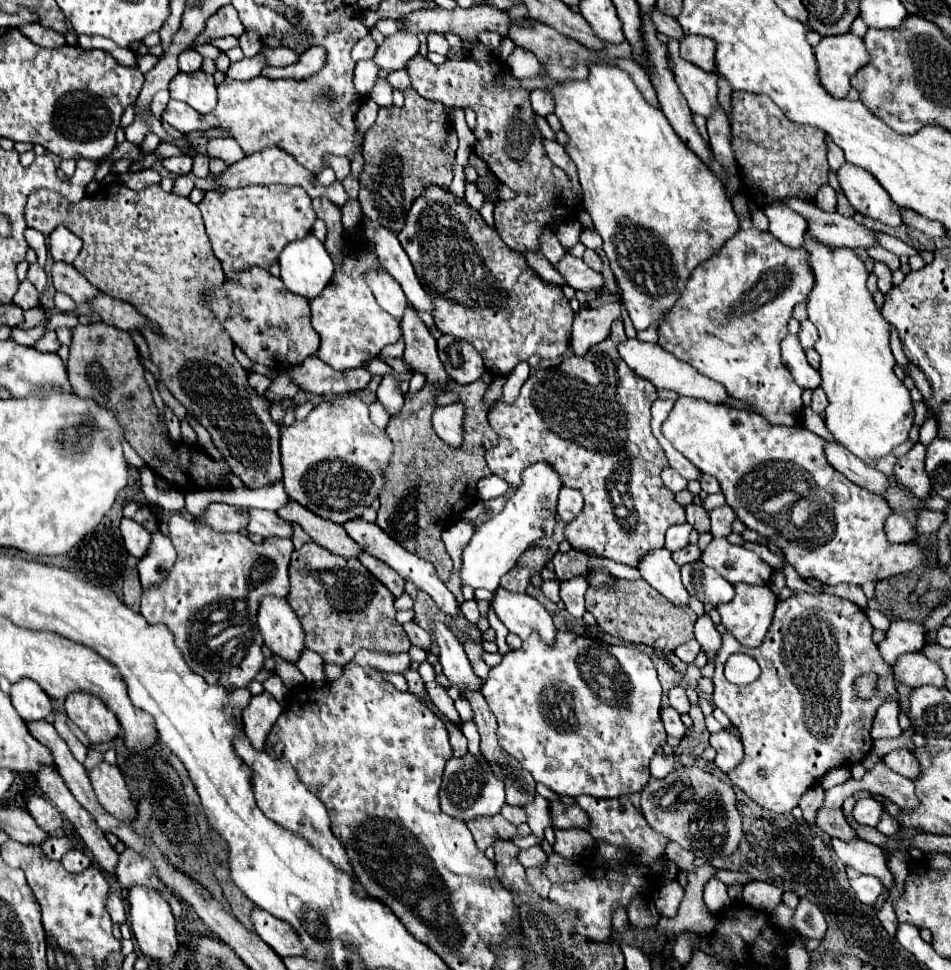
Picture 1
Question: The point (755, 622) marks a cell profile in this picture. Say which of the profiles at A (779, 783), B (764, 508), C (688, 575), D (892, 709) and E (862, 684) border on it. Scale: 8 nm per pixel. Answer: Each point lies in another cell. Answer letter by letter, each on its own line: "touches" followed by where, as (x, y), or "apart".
A: touches (763, 637)
B: apart
C: touches (731, 599)
D: apart
E: apart

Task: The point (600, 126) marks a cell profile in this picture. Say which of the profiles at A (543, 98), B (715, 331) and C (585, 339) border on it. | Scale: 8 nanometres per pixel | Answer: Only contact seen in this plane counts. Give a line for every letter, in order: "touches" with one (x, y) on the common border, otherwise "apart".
A: touches (552, 97)
B: touches (707, 259)
C: touches (623, 302)

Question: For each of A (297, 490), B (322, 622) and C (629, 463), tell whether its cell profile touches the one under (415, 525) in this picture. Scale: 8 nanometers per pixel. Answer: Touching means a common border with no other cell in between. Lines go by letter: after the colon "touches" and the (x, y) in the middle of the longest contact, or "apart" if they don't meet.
A: touches (389, 462)
B: apart
C: touches (493, 445)

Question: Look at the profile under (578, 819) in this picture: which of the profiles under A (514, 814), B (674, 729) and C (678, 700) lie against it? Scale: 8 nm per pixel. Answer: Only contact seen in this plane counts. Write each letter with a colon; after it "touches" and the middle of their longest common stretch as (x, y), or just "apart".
A: apart
B: apart
C: apart

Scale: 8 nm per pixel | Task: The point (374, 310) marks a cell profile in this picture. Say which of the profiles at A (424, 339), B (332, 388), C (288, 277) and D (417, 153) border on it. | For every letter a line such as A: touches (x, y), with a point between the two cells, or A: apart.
A: touches (400, 327)
B: touches (334, 368)
C: touches (326, 284)
D: touches (373, 219)

